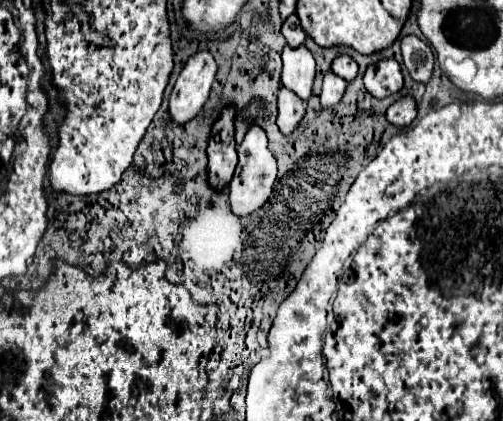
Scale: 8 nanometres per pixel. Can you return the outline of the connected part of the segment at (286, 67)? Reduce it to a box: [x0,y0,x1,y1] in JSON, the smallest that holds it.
[281,45,315,101]

